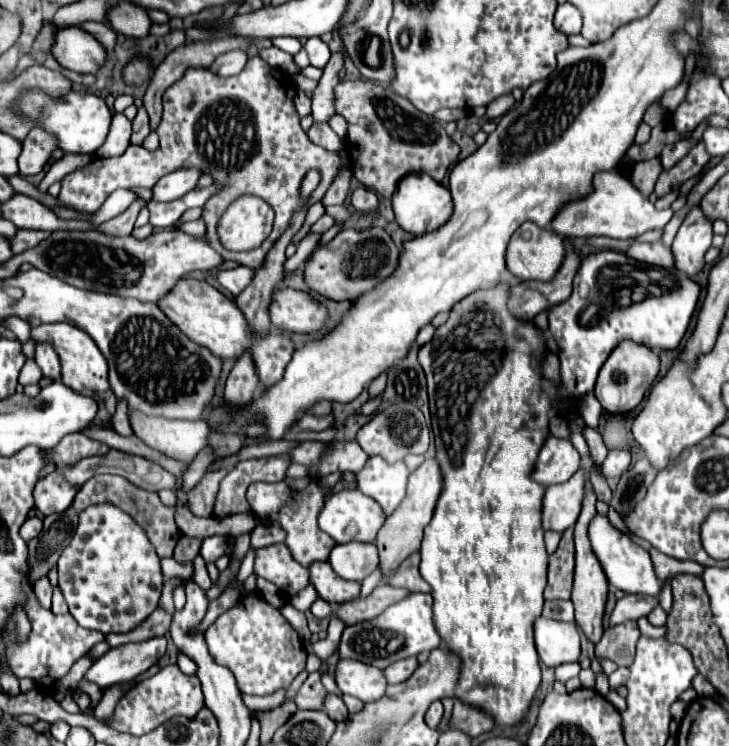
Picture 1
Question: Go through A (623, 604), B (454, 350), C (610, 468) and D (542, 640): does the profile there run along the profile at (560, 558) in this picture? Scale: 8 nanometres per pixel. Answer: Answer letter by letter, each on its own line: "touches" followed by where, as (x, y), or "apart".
A: apart
B: touches (546, 578)
C: apart
D: apart

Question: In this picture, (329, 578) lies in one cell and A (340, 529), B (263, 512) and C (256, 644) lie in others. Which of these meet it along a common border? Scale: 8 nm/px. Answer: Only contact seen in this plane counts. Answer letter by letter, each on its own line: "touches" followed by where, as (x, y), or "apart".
A: apart
B: touches (317, 560)
C: apart

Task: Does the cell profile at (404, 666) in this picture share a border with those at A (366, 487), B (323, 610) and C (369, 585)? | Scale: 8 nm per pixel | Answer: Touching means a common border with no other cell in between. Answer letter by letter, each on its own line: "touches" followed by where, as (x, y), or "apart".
A: apart
B: apart
C: apart

